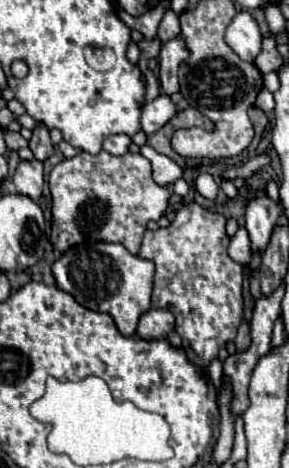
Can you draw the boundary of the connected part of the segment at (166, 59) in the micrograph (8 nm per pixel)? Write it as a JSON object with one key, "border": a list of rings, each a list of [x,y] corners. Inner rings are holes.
{"border":[[[176,36],[174,40],[168,40],[166,44],[162,44],[162,50],[158,54],[160,60],[160,86],[162,90],[170,96],[174,92],[178,92],[178,66],[182,60],[186,60],[186,56],[190,56],[190,50],[186,48],[186,42],[182,40],[182,36]]]}

